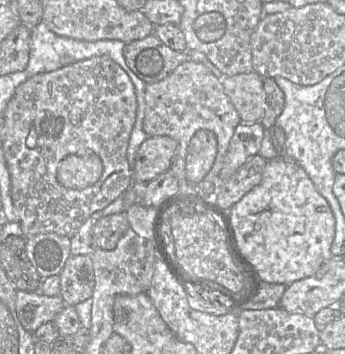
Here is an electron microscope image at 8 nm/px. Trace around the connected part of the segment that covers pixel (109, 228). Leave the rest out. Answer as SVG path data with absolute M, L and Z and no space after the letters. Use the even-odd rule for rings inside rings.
M125 212L100 218L92 228L92 238L98 248L112 250L130 228Z

